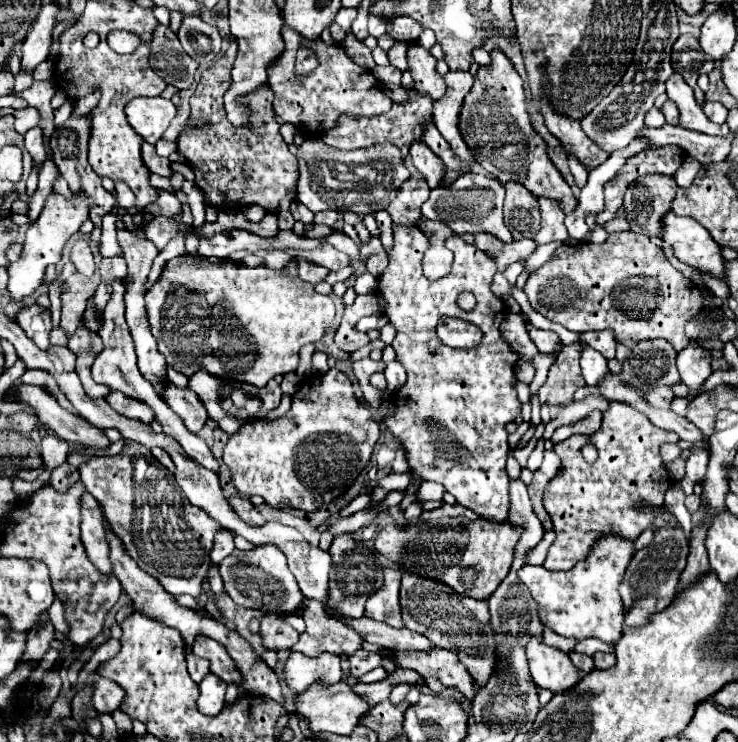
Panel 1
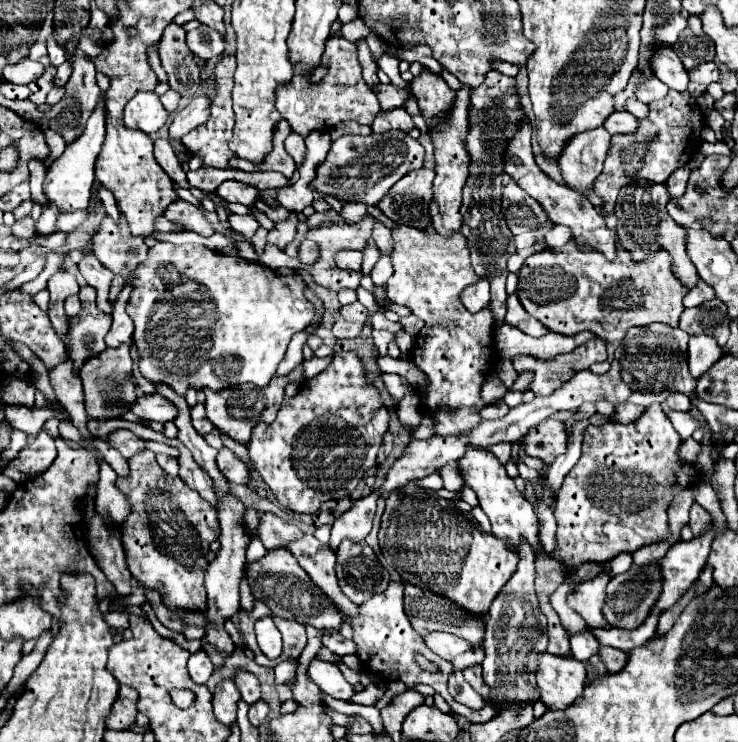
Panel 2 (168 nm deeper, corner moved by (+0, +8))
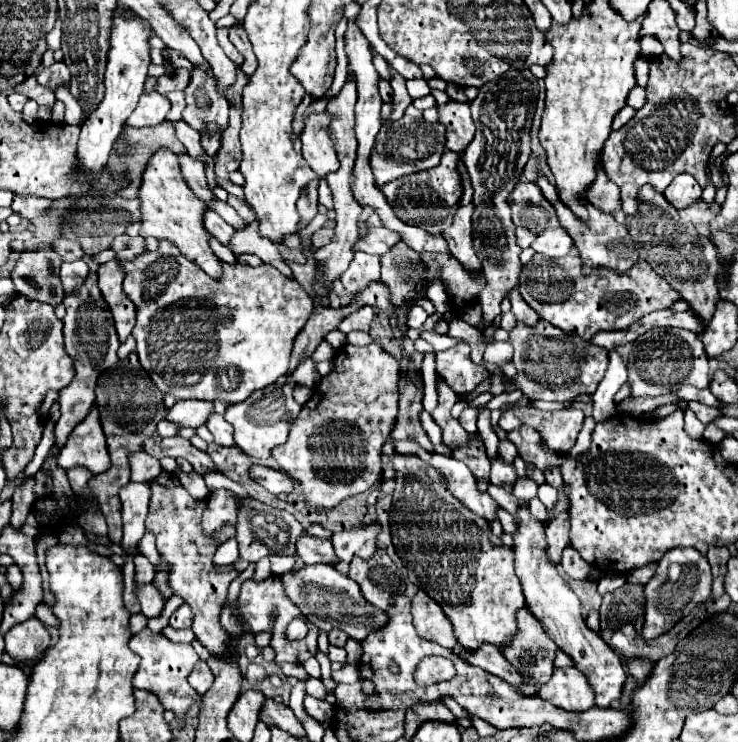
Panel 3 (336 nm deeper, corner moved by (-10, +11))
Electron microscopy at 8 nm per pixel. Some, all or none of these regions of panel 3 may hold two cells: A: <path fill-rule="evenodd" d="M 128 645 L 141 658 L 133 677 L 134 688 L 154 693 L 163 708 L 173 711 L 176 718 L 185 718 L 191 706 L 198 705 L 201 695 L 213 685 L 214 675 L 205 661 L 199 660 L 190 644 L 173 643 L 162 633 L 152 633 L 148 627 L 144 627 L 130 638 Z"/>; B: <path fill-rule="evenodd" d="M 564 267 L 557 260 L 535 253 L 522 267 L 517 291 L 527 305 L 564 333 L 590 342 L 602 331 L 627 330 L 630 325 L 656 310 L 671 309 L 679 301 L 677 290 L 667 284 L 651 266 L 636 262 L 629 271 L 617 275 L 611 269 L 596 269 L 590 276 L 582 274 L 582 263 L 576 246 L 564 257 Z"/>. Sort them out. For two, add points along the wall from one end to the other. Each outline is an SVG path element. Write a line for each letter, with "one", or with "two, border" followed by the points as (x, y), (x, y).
A: two, border (199, 660), (193, 665), (187, 675), (187, 682), (200, 696)
B: one

